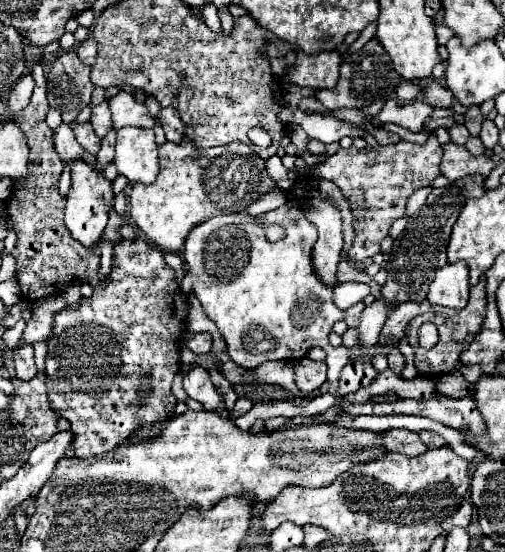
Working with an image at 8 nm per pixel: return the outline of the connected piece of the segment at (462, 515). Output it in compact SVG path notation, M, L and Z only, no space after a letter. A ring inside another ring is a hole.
M469 501L461 503L461 507L457 509L457 513L455 513L453 517L443 519L441 527L443 527L445 531L451 531L453 527L463 527L463 529L467 529L467 527L469 527L469 521L471 521L471 511L473 511L473 505L471 505Z

